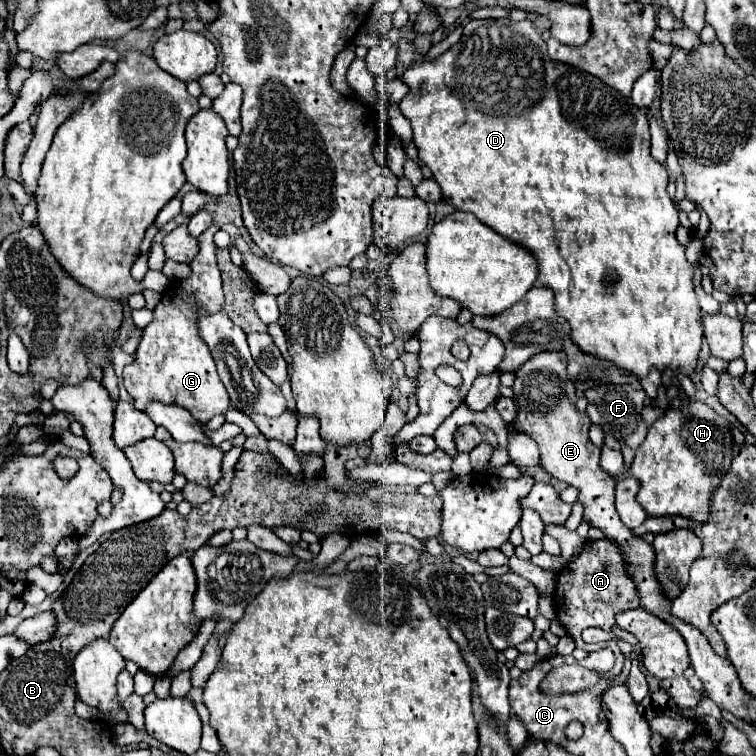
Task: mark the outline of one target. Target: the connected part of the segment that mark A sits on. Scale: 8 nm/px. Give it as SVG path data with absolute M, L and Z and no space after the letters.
M608 539L588 541L584 545L584 551L576 555L570 563L566 563L566 567L558 575L556 607L558 607L560 623L566 627L568 635L574 639L579 649L593 652L591 644L585 643L581 637L586 627L598 627L604 631L612 631L622 641L628 641L630 645L638 645L638 639L630 635L628 631L622 631L614 621L614 615L618 611L638 607L638 591L628 573L628 565L624 563L624 553Z

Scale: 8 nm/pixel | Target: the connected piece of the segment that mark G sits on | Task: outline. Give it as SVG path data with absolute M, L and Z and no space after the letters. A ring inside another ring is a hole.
M212 225L198 237L200 253L190 263L190 267L194 267L190 277L176 281L176 285L170 283L162 293L162 299L154 309L154 319L144 329L134 363L124 367L124 387L138 411L146 411L152 401L160 401L164 405L180 405L188 409L196 421L208 423L214 415L224 415L230 407L224 383L216 373L216 363L208 345L198 335L196 323L196 307L211 315L219 311L225 301L216 265L216 245L212 239L216 231L218 227Z

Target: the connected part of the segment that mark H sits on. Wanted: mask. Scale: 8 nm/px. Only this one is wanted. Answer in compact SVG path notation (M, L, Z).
M688 401L682 407L670 407L664 411L660 419L652 423L648 429L648 435L640 449L636 451L632 471L630 475L638 479L640 489L636 495L636 501L644 507L644 511L650 517L666 517L666 515L678 515L686 517L698 523L706 523L710 519L710 503L714 489L720 487L720 481L724 473L728 473L732 463L732 433L728 423L716 415L706 403L702 401Z

